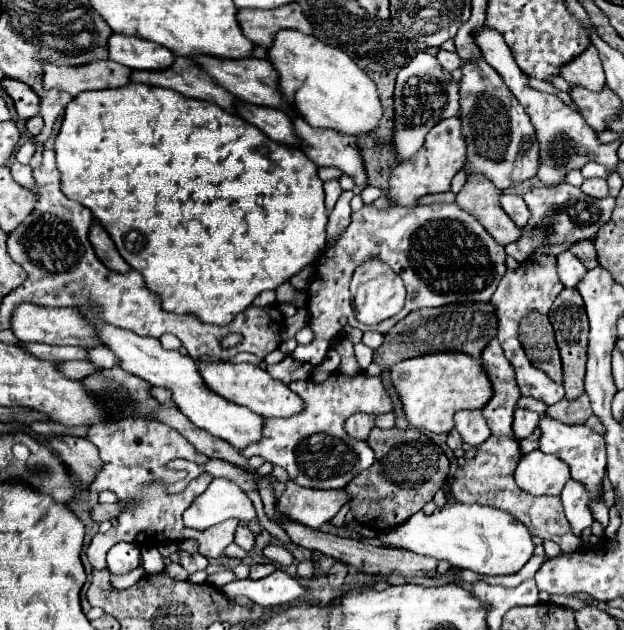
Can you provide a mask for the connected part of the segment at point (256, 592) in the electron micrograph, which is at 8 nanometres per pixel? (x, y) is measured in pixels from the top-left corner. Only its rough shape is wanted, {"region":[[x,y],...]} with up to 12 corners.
{"region":[[285,571],[257,581],[227,583],[231,599],[245,595],[263,607],[305,597],[309,587]]}

